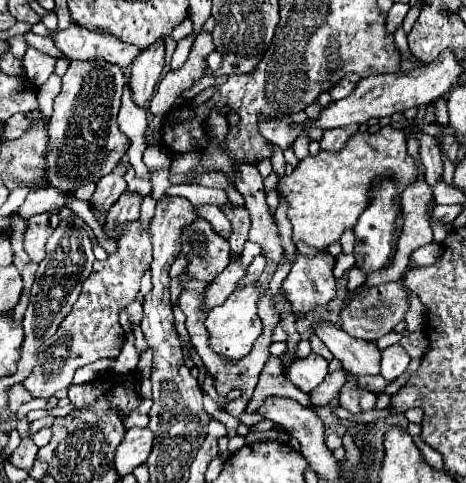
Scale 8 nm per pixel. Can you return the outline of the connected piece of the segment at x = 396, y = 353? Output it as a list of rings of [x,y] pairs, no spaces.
[[[397,343],[387,347],[383,353],[383,361],[381,361],[381,375],[385,381],[393,381],[397,379],[409,365],[411,357],[407,355],[407,351]]]

